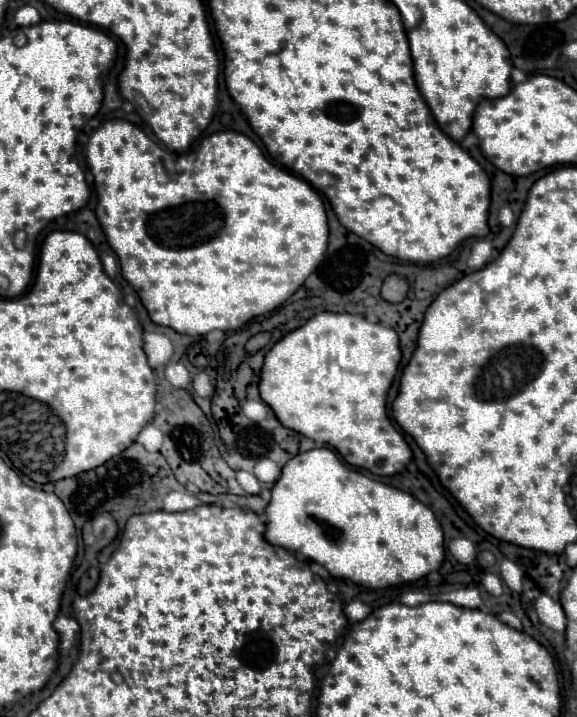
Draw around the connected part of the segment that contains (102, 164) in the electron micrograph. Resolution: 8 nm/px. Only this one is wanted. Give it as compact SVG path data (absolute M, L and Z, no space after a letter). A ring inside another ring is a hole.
M111 119L107 123L103 123L87 141L85 145L85 157L87 157L87 165L93 173L95 179L95 191L97 191L97 219L103 227L103 233L107 237L107 243L111 245L111 249L117 253L119 263L121 263L121 275L125 277L125 281L137 291L141 303L145 305L149 317L153 323L163 325L163 327L171 327L177 333L183 335L205 335L209 331L221 329L221 331L235 331L239 329L243 323L247 323L251 317L269 313L273 309L277 309L287 297L291 297L301 285L303 281L315 271L315 267L323 261L323 255L327 251L327 237L329 237L329 229L327 229L327 215L325 215L325 207L323 201L319 197L319 193L301 177L283 171L279 167L275 167L273 163L269 163L265 159L265 155L261 153L261 149L243 133L235 133L235 131L219 131L219 133L211 133L205 139L201 139L201 143L191 149L189 153L171 153L159 145L155 145L139 127L135 127L129 121L121 121L121 119ZM161 163L165 171L155 171L155 165ZM183 165L201 165L205 169L197 169L197 177L193 177L193 183L187 181L185 175L173 175L177 173L177 167Z

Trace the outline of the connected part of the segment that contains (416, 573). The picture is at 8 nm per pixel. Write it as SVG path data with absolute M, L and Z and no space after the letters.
M327 447L299 453L285 463L281 477L271 489L271 501L265 515L267 529L263 537L267 543L301 553L303 557L323 565L331 577L349 579L355 585L371 589L417 581L427 573L437 571L445 557L443 531L429 507L405 491L347 469L345 463Z

